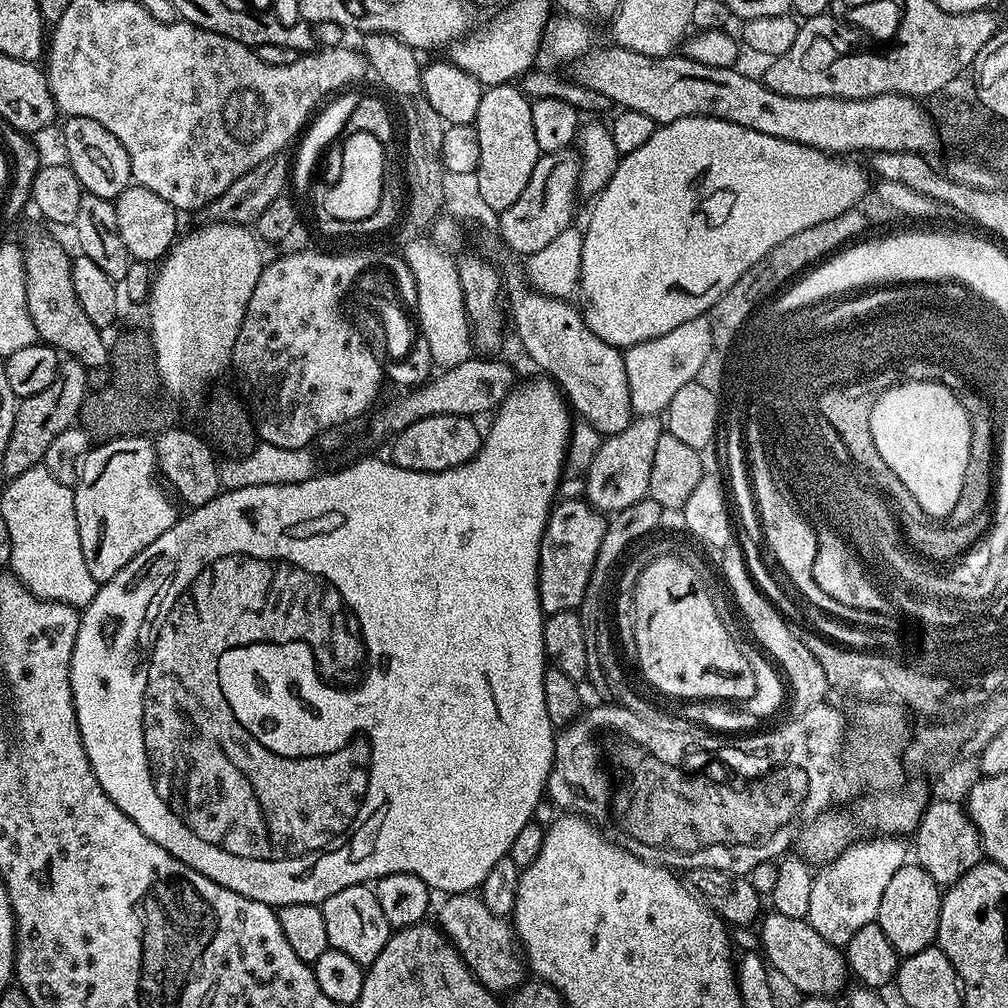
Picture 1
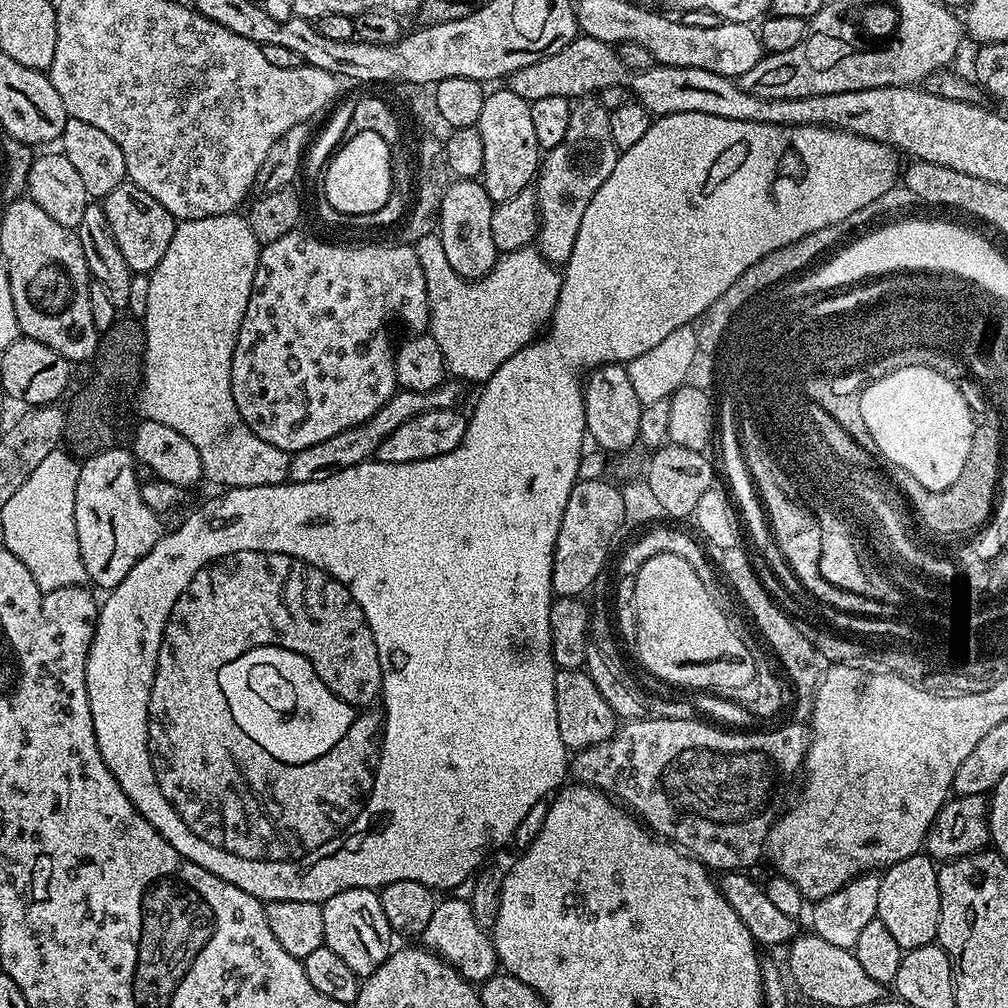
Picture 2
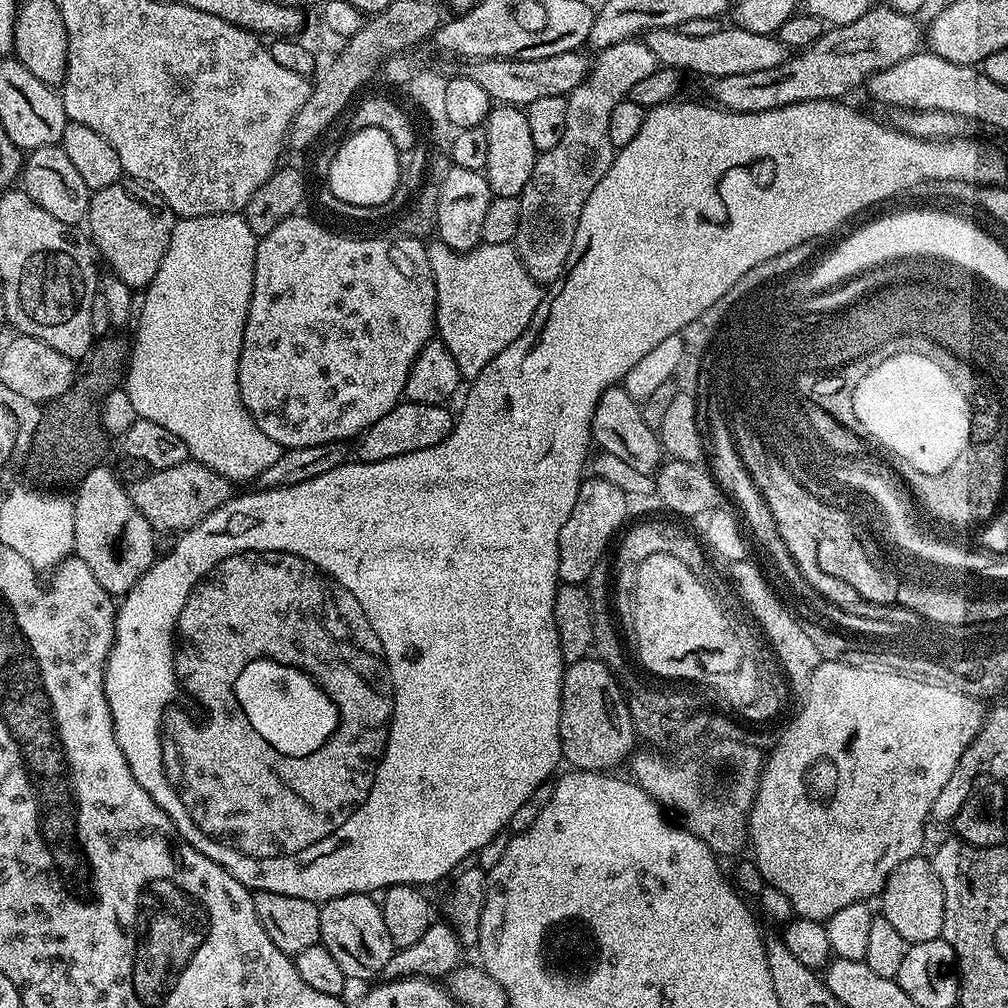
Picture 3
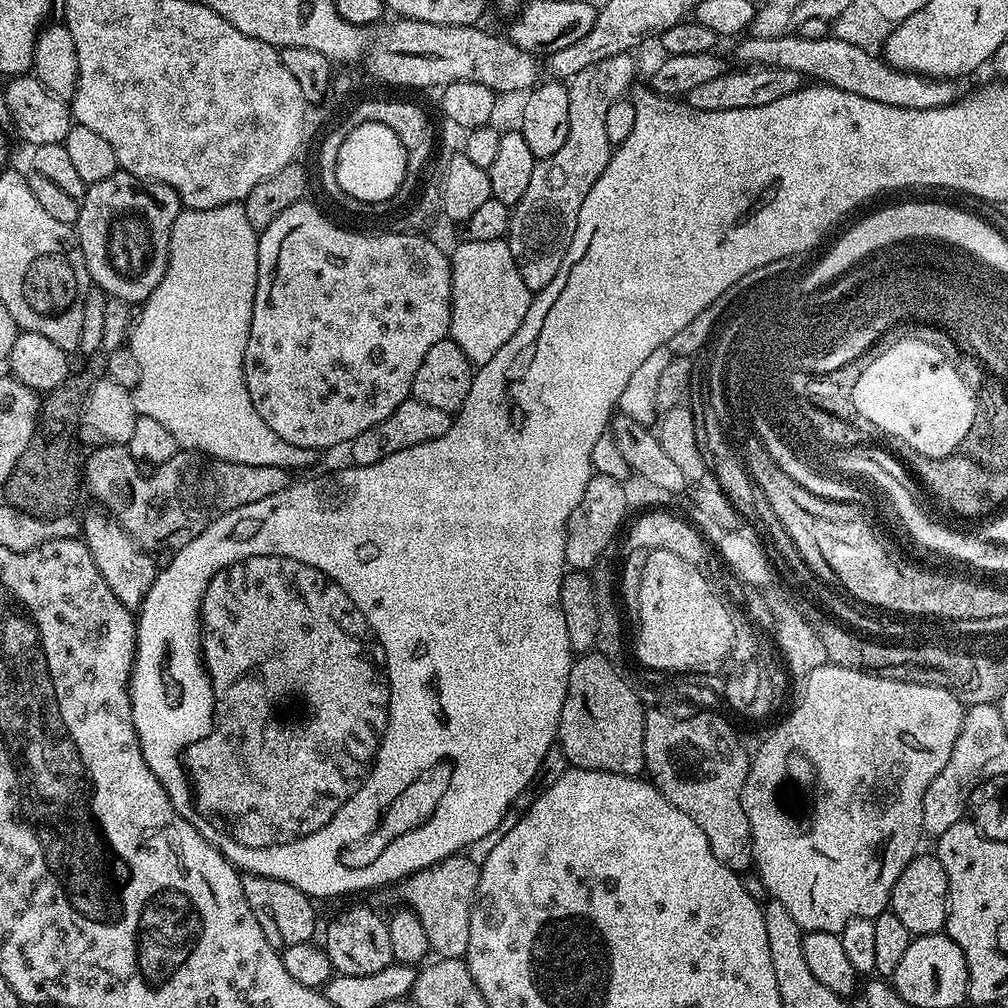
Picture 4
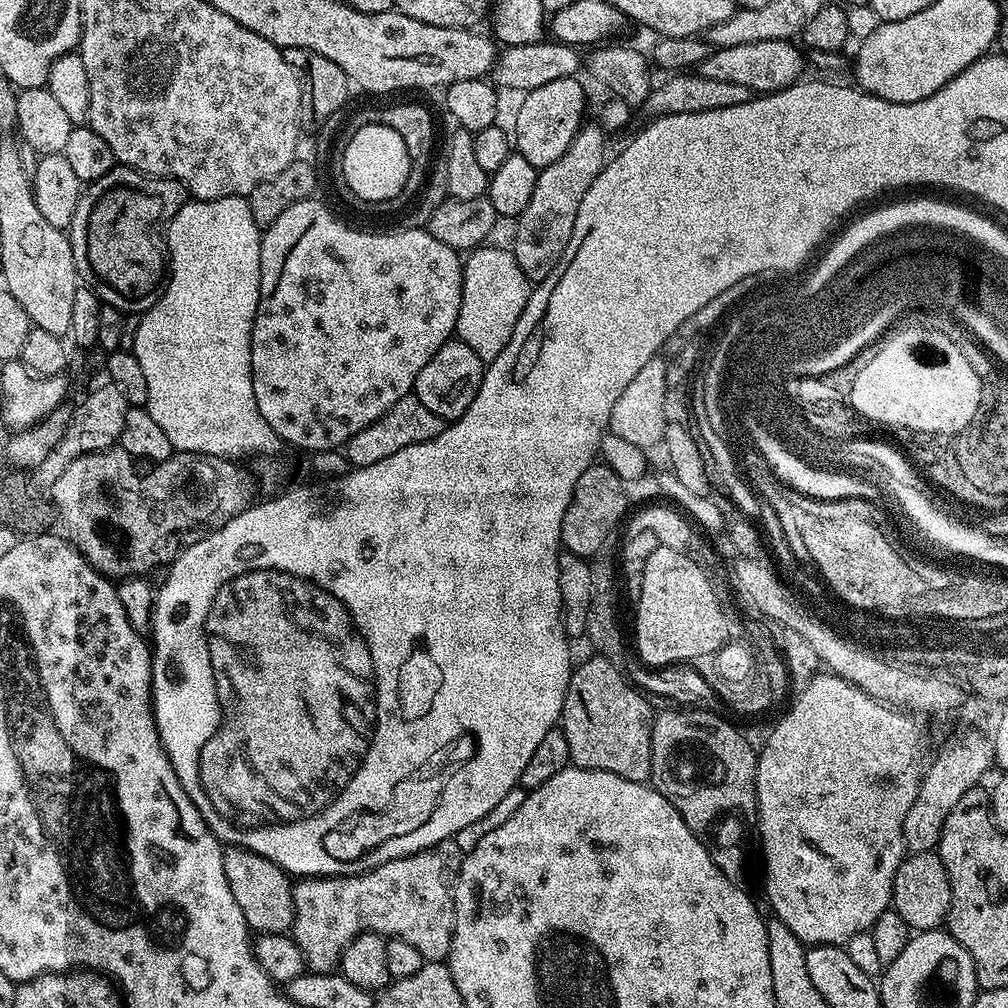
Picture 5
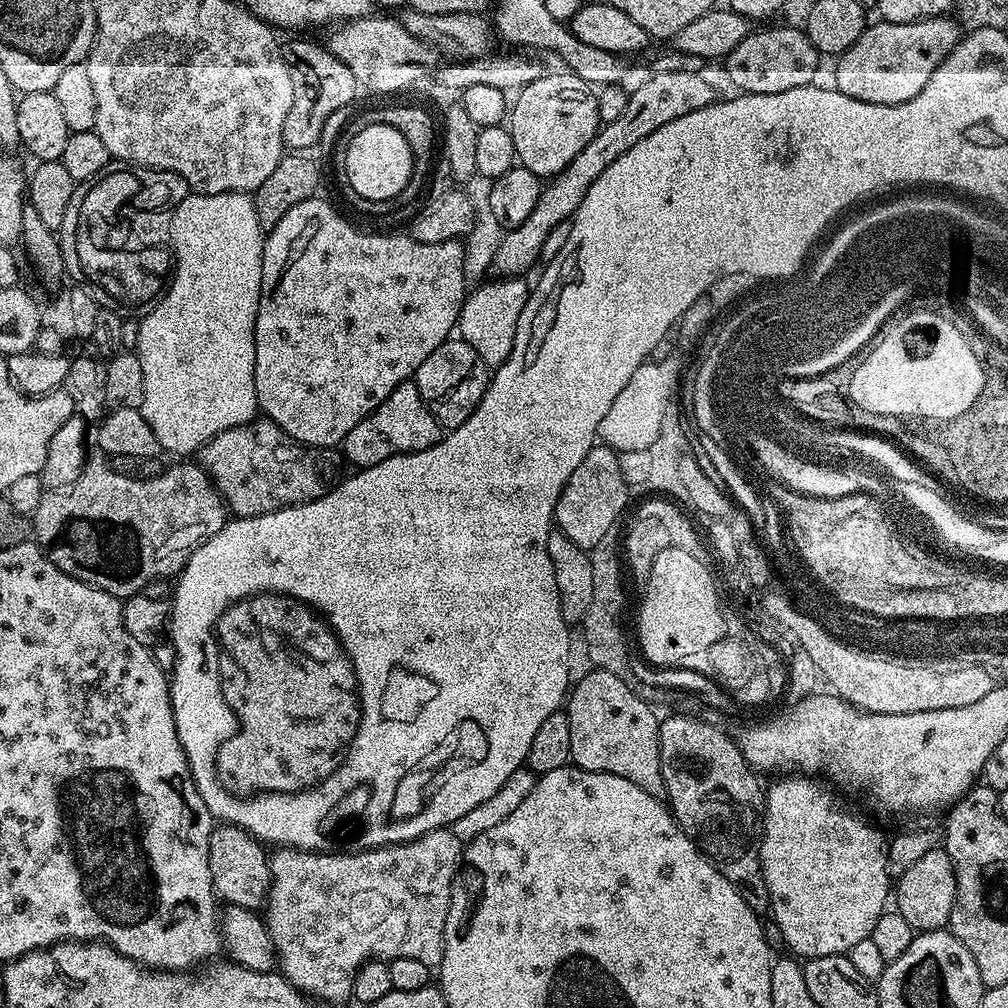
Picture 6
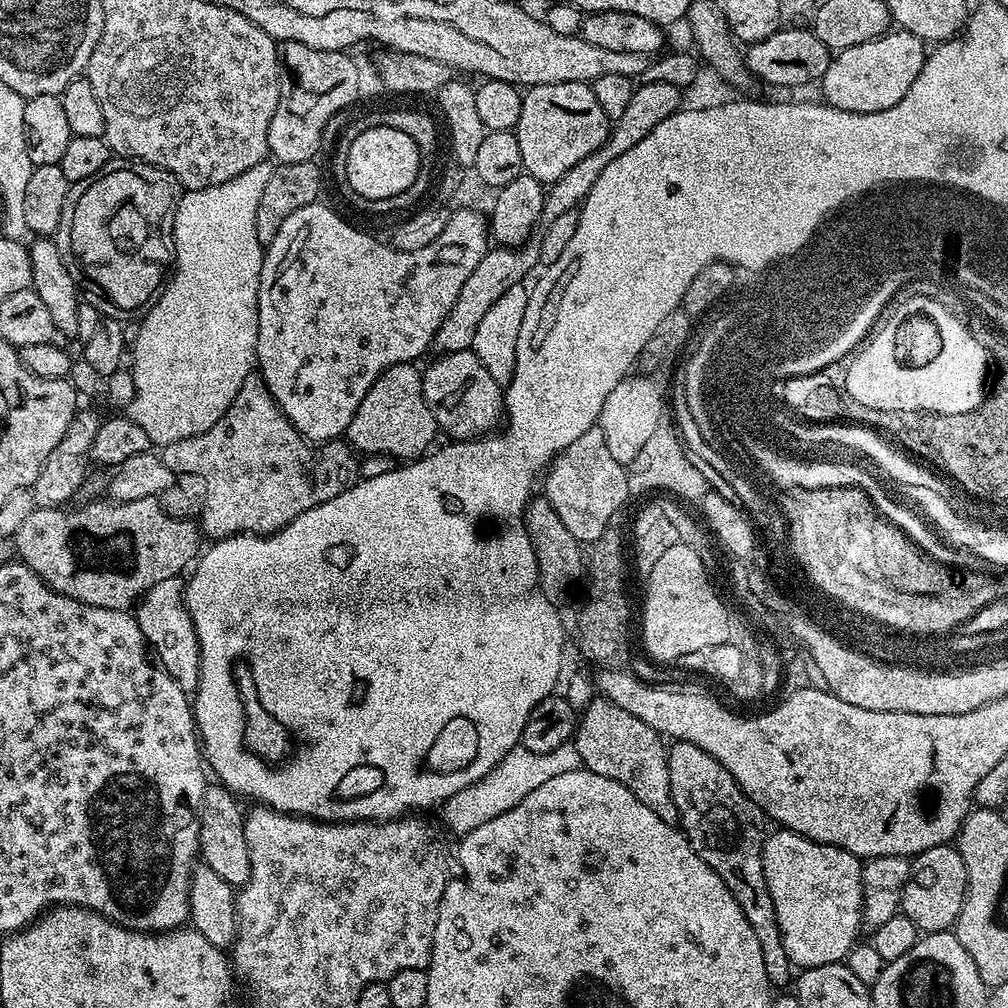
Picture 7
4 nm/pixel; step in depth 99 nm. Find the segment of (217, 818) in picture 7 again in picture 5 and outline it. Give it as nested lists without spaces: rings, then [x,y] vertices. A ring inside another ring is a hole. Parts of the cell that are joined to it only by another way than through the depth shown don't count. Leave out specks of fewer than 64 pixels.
[[[229,847],[224,854],[224,869],[226,882],[230,882],[230,891],[238,901],[242,910],[242,918],[246,918],[249,929],[261,936],[283,936],[291,933],[294,922],[294,898],[292,897],[293,881],[287,872],[282,871],[270,858],[262,858],[245,848]]]

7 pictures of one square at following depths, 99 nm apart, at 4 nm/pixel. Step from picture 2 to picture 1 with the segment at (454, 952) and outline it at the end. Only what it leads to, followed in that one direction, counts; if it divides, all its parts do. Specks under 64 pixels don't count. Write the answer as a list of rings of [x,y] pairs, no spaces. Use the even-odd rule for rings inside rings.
[[[454,892],[445,900],[448,901],[440,908],[438,927],[448,941],[456,947],[468,969],[475,974],[478,983],[493,994],[507,994],[513,988],[523,984],[526,979],[526,961],[511,923],[505,917],[494,914],[487,908],[486,902],[480,900],[479,895],[471,892]]]

